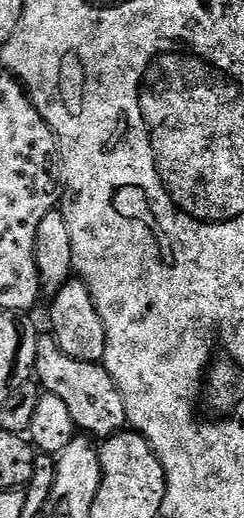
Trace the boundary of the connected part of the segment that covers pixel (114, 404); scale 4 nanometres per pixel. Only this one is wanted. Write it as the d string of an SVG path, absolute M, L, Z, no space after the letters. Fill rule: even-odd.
M39 334L34 371L41 390L60 397L60 401L68 405L68 413L72 413L72 421L79 432L90 437L109 437L127 426L124 401L105 366L102 363L85 363L68 357L53 334Z

